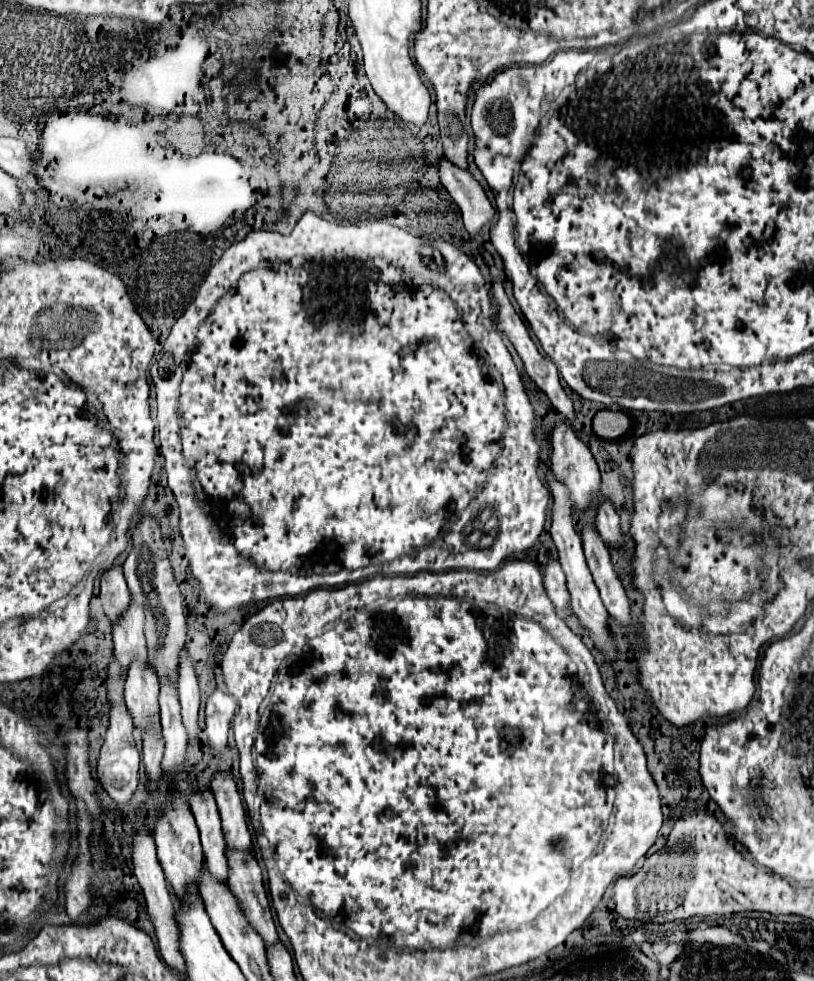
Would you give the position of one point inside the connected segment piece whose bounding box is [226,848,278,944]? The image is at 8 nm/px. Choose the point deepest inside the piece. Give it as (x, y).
(246, 877)

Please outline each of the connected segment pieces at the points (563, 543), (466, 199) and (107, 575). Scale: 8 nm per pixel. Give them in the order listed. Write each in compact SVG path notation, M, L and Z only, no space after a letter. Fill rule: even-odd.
M548 466L548 472L546 472L546 480L548 480L548 486L550 486L550 494L552 494L552 526L550 526L550 536L558 548L558 560L560 560L560 566L566 574L566 584L568 584L568 592L572 596L572 610L574 614L578 616L580 624L590 632L592 640L594 640L594 646L600 648L600 652L604 654L606 662L614 662L616 660L616 650L614 650L614 642L612 642L612 636L610 636L610 628L608 628L608 612L600 600L600 594L598 594L598 588L594 586L592 582L592 574L586 566L586 560L584 560L584 552L582 552L582 540L580 540L580 534L576 530L576 524L572 520L572 504L570 504L570 492L568 488L554 476L554 472L550 470Z
M440 156L438 160L438 176L442 186L458 204L466 230L472 236L476 236L494 218L494 208L484 188L476 182L476 178L466 168L456 166L446 156Z
M112 566L102 574L102 590L100 590L100 600L104 606L106 616L114 622L114 618L118 618L118 614L122 614L122 610L126 610L128 602L130 602L130 592L122 574L122 566Z

